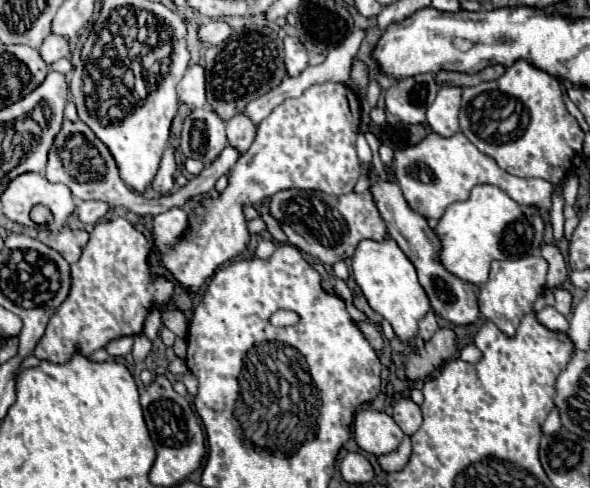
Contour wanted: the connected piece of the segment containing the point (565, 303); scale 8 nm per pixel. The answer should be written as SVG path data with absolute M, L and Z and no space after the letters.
M562 287L552 289L552 293L554 293L554 297L556 297L554 309L556 309L558 313L562 313L562 315L568 315L568 313L570 313L570 307L572 307L572 295L570 295L566 289L562 289Z

